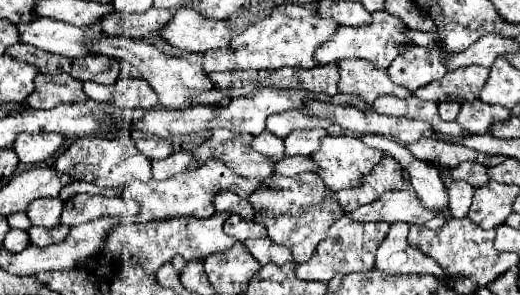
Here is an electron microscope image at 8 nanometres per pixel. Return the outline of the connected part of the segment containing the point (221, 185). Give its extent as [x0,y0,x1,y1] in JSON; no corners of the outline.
[125,159,261,223]

